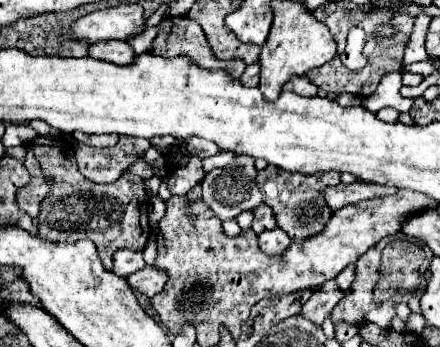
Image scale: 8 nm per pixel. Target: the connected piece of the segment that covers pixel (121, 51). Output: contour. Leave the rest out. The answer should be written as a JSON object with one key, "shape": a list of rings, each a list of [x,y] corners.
{"shape":[[[97,41],[89,45],[89,57],[111,61],[117,65],[127,65],[133,59],[133,49],[125,41]]]}

